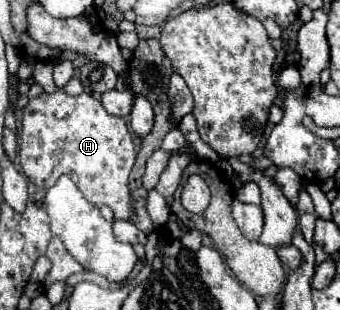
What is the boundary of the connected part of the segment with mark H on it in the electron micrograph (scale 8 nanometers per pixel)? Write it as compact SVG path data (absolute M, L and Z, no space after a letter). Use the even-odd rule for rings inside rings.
M63 89L55 93L41 93L39 97L31 99L23 109L19 159L25 175L39 189L49 189L55 185L55 181L61 175L69 175L89 203L93 203L95 207L99 207L99 203L109 205L113 209L115 221L131 221L135 211L133 211L131 193L129 193L129 173L133 169L135 157L137 157L135 145L125 119L109 115L103 109L101 101L93 99L89 93L81 93L77 97L67 95Z

